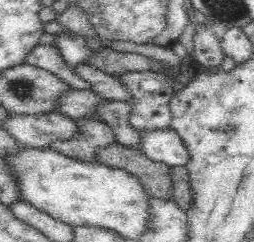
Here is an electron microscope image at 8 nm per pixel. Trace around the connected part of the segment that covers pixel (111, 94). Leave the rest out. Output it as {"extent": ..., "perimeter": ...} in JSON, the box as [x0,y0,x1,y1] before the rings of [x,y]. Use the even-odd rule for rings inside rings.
{"extent":[71,64,130,101],"perimeter":[[[89,64],[71,65],[72,71],[89,83],[89,91],[93,91],[100,99],[114,101],[130,101],[130,94],[122,87],[113,74],[107,74],[94,69]]]}

